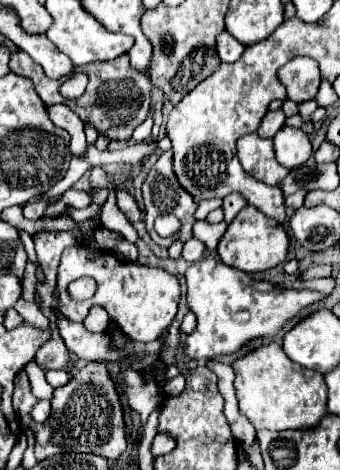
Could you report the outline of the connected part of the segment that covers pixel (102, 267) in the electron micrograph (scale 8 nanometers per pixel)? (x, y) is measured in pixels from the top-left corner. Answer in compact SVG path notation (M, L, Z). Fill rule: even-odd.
M83 243L73 245L63 251L59 273L57 273L57 285L59 285L59 301L57 301L55 309L66 319L82 322L93 305L101 305L109 313L111 323L117 325L125 335L129 335L135 341L155 341L161 335L161 331L173 321L179 299L181 299L179 281L175 275L171 275L159 267L147 267L147 265L119 261L111 251L101 251L101 249L91 259L89 247ZM85 275L89 275L97 281L97 293L93 295L91 301L69 299L67 285Z

